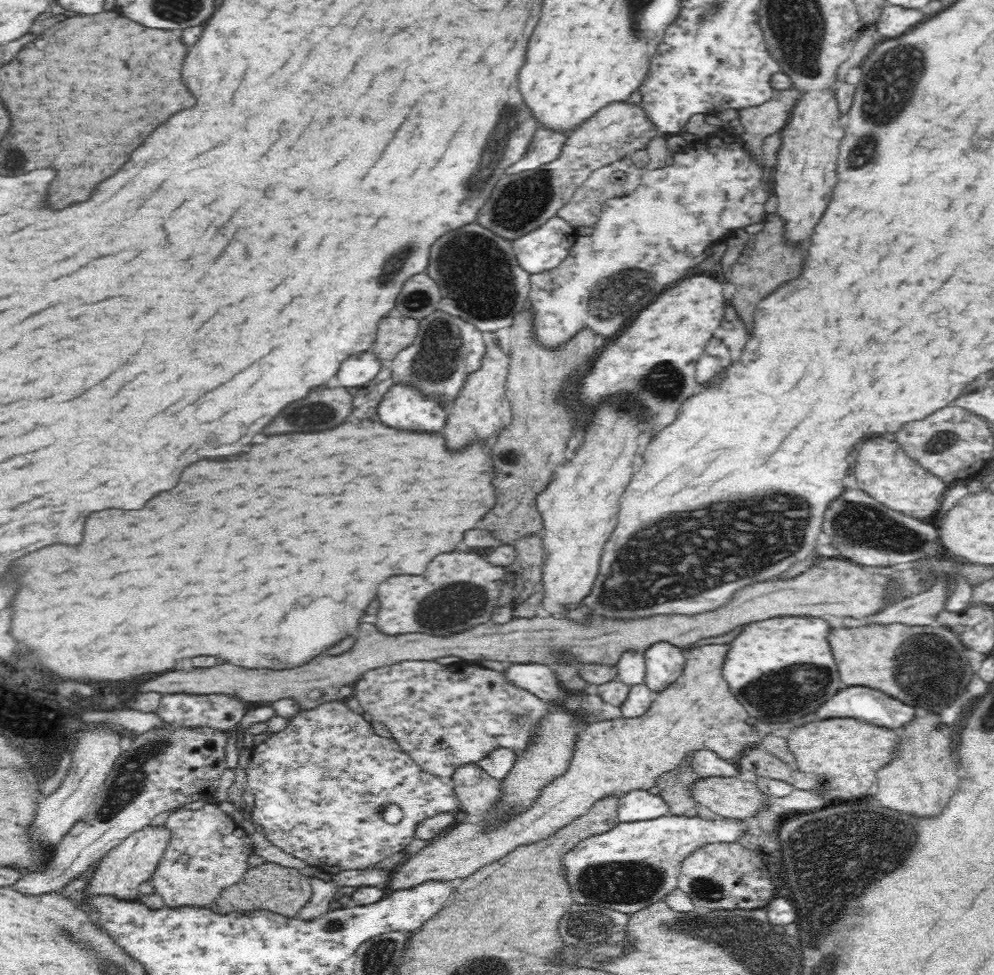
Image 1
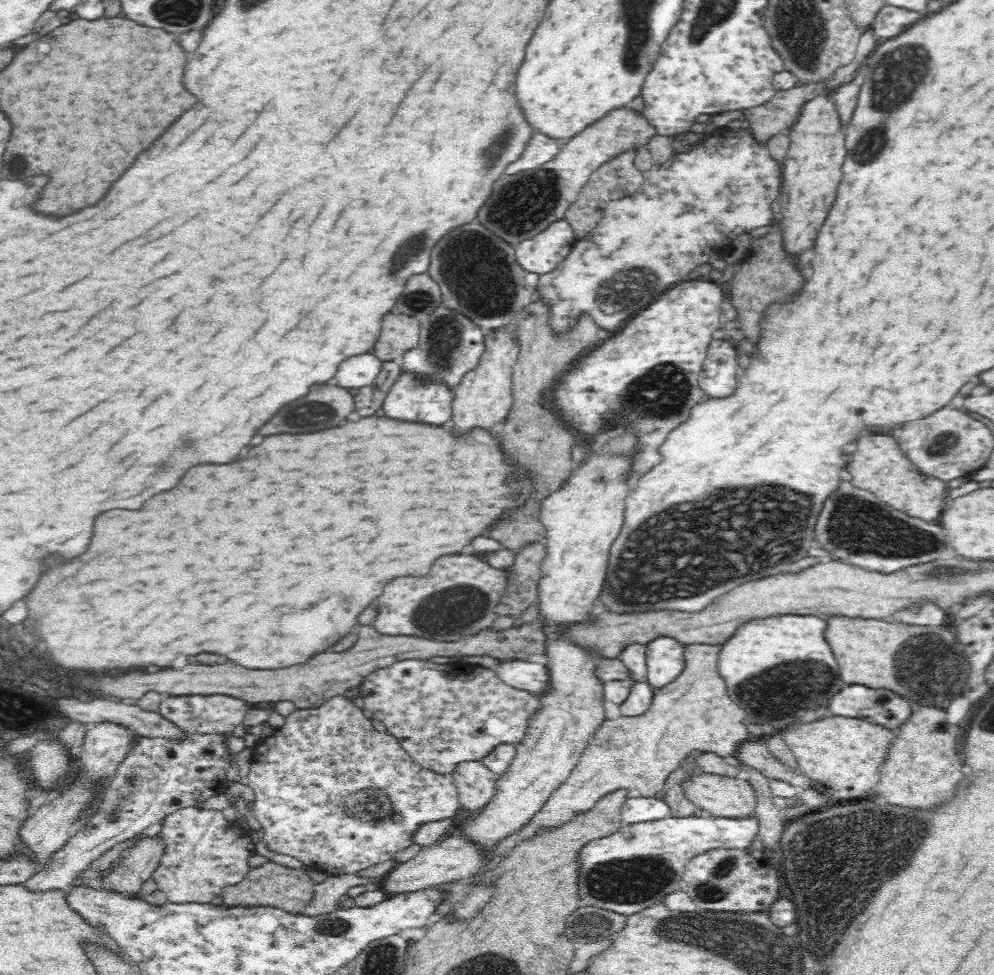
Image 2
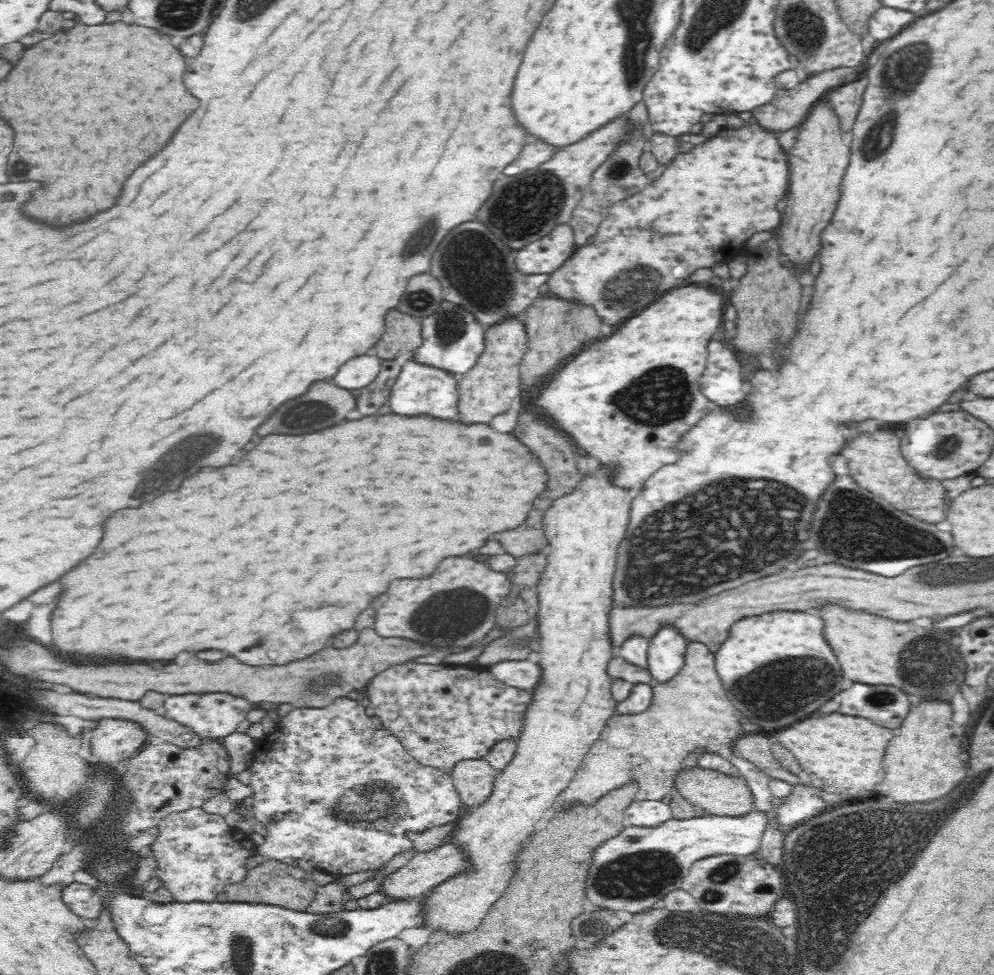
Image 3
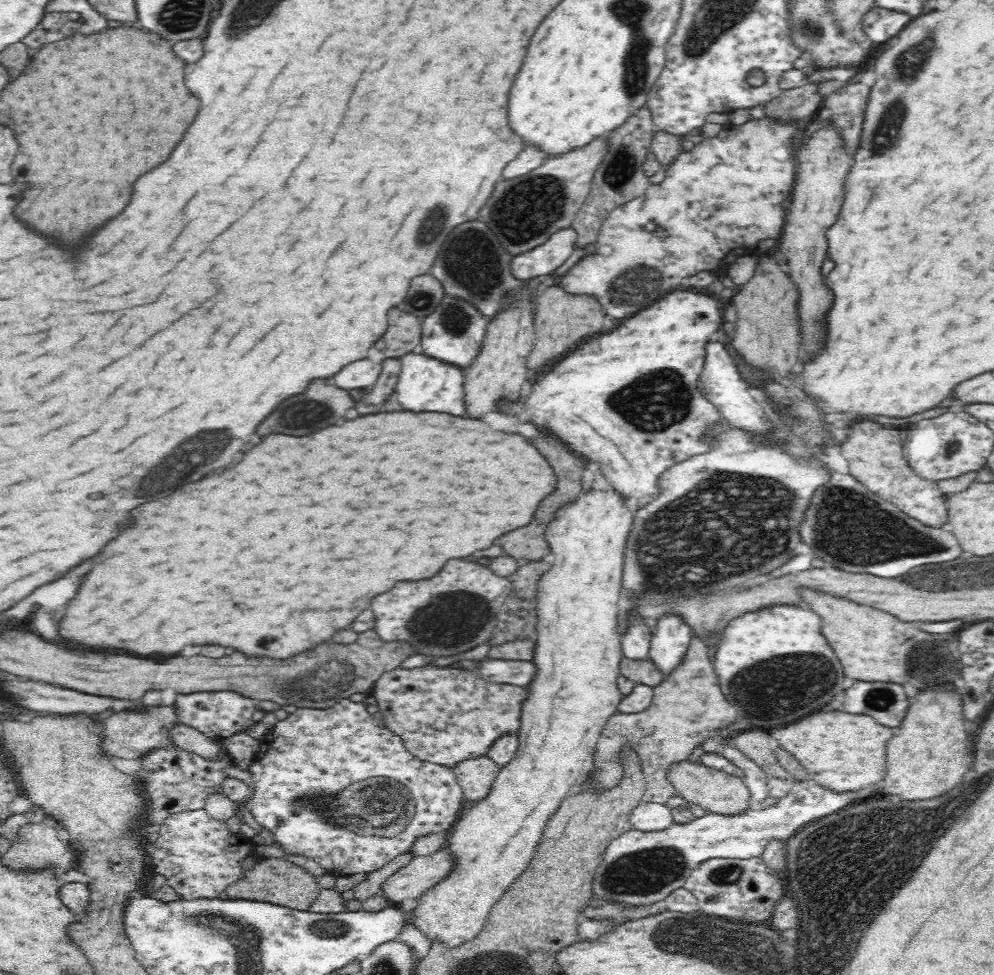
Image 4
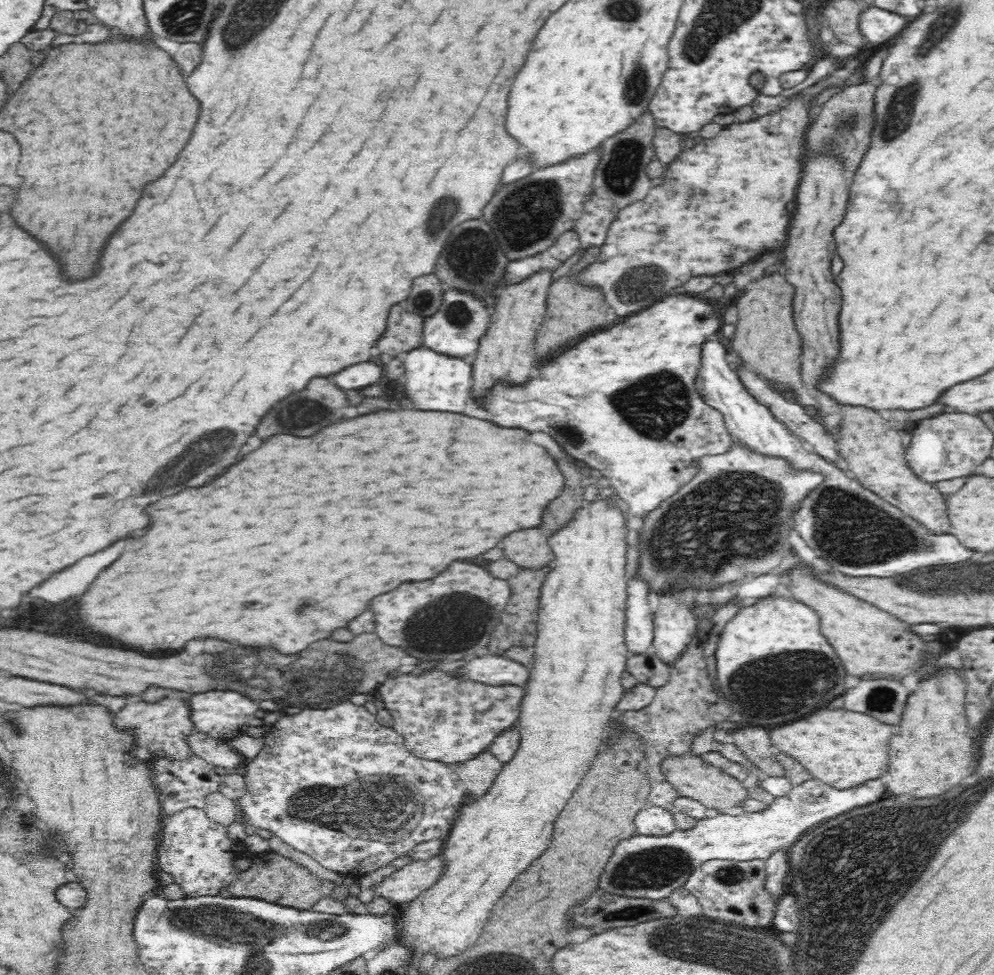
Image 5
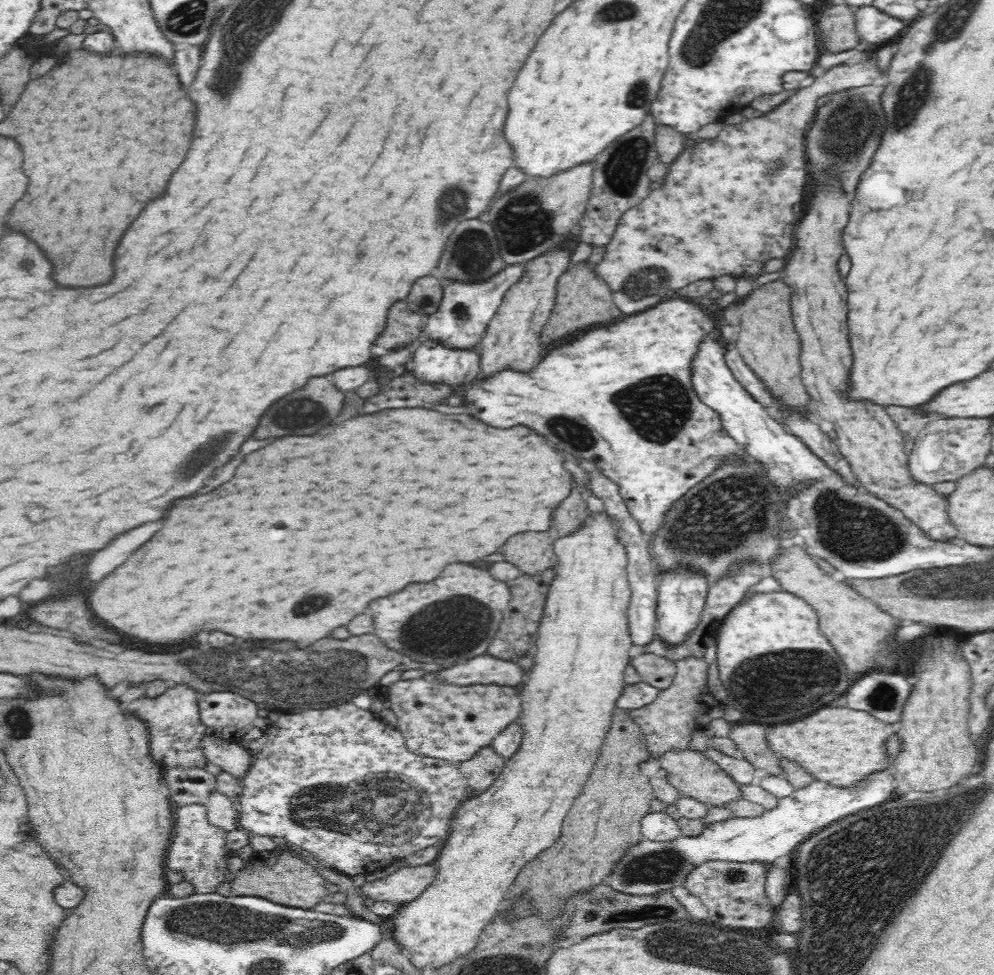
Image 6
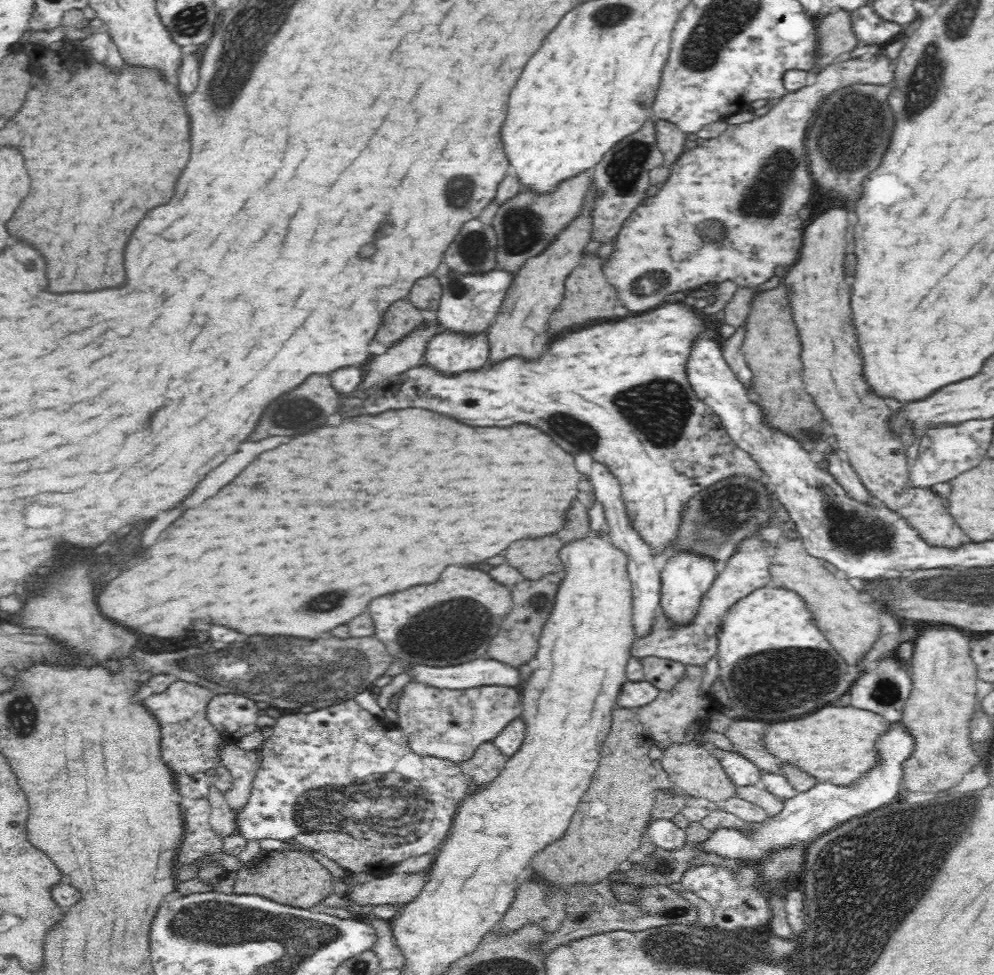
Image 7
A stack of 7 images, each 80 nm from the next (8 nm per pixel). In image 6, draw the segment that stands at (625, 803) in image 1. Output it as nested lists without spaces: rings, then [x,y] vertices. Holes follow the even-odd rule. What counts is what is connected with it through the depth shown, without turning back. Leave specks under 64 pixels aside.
[[[656,806],[641,818],[639,825],[644,839],[672,840],[681,834],[674,818],[671,818],[662,808]]]

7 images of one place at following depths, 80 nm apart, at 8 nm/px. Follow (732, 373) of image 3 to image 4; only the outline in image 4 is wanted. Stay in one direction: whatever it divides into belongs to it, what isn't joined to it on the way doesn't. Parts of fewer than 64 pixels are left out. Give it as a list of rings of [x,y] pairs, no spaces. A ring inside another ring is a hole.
[[[709,341],[706,344],[706,358],[699,382],[699,388],[704,397],[717,408],[722,418],[729,420],[731,426],[742,429],[762,428],[760,426],[760,416],[764,416],[762,406],[752,400],[752,398],[756,398],[756,394],[753,393],[746,378],[738,370],[738,366],[732,360],[728,350],[719,341]]]

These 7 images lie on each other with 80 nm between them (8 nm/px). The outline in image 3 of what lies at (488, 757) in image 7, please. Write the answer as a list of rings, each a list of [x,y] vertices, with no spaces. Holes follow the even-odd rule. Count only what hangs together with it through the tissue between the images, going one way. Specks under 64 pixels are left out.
[[[478,759],[461,760],[450,775],[462,804],[479,807],[492,794],[499,773],[485,759]]]

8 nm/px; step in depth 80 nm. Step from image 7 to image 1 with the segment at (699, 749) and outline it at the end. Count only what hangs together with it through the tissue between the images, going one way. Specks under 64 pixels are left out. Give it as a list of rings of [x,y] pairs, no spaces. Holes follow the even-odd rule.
[[[712,777],[697,779],[692,784],[692,796],[697,803],[710,809],[718,816],[738,821],[753,821],[764,810],[777,807],[777,802],[769,792],[766,793],[755,781],[748,782],[737,777]]]

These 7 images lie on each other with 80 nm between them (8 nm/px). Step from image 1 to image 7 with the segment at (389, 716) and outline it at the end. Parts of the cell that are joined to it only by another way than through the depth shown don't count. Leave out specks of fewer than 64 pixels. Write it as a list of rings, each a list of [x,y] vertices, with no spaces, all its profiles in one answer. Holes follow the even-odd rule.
[[[412,680],[395,696],[396,712],[399,723],[396,724],[407,738],[408,746],[412,752],[422,756],[432,756],[451,760],[456,764],[472,758],[481,744],[493,741],[499,732],[519,718],[523,712],[520,701],[519,688],[498,685],[484,685],[467,688],[466,690],[450,690]]]

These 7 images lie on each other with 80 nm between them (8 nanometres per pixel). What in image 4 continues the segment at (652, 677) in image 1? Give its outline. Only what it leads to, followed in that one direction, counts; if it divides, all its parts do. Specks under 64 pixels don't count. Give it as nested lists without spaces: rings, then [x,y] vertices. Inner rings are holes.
[[[677,616],[656,620],[651,636],[649,659],[663,678],[682,665],[693,638],[690,629]]]

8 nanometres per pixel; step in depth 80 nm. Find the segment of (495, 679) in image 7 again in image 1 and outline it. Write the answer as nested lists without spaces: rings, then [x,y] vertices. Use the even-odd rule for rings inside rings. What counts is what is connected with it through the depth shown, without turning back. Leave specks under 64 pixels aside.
[[[537,662],[522,664],[512,664],[506,670],[508,672],[504,673],[504,676],[510,678],[512,683],[519,686],[519,688],[524,688],[530,693],[535,694],[540,700],[547,702],[551,706],[557,706],[561,710],[565,710],[567,714],[575,716],[579,722],[584,722],[586,725],[592,724],[594,722],[608,721],[612,719],[618,719],[622,716],[620,707],[612,706],[598,697],[593,691],[586,692],[571,692],[567,690],[562,681],[558,681],[556,677],[555,667],[546,666],[538,664]]]

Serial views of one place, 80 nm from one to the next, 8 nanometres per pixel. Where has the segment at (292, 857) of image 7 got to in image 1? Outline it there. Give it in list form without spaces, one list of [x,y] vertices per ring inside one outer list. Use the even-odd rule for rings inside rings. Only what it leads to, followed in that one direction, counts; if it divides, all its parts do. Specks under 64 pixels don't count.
[[[265,862],[259,867],[246,871],[238,883],[223,888],[221,895],[216,899],[218,913],[256,912],[264,910],[278,916],[295,918],[301,908],[312,898],[311,878],[301,875],[293,868],[282,867],[281,864]]]

